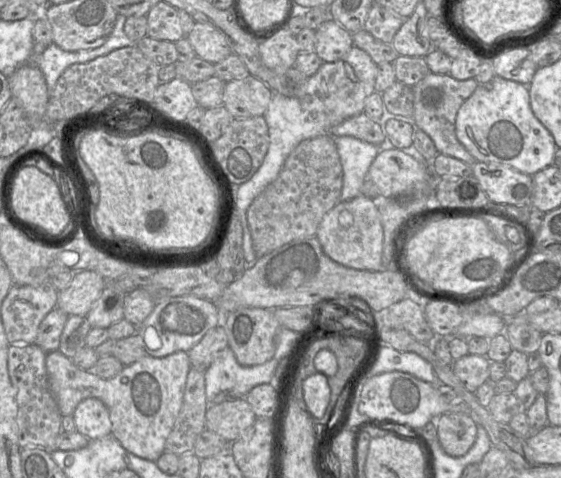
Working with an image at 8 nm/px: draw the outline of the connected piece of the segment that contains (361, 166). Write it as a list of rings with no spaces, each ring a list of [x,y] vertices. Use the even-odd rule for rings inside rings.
[[[352,136],[334,137],[343,170],[343,185],[339,201],[347,201],[361,194],[369,168],[382,147]]]

